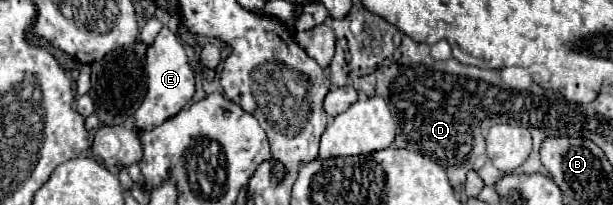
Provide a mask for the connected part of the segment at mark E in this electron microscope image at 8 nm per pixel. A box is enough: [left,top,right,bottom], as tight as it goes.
[135,26,195,132]

